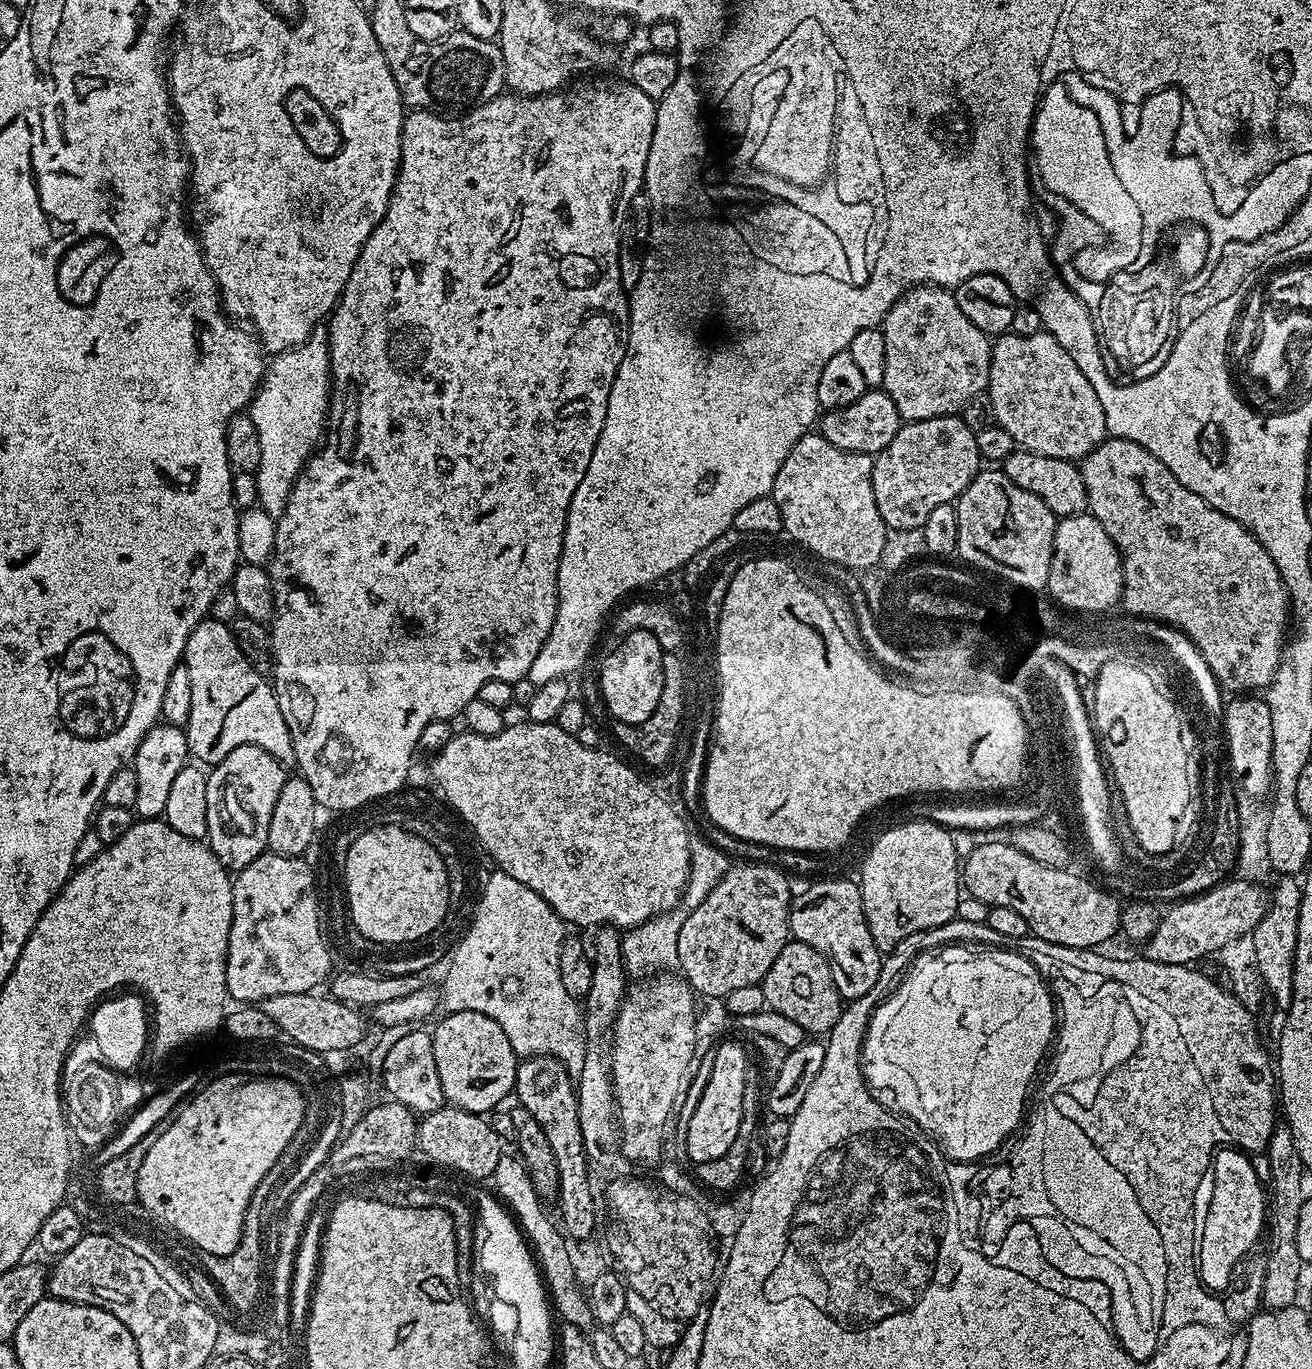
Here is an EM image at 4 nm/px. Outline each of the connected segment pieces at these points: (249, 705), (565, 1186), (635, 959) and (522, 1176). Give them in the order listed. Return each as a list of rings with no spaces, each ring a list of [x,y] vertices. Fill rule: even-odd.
[[[212,619],[201,620],[193,630],[182,657],[182,663],[190,670],[190,718],[186,735],[191,759],[204,766],[215,766],[230,750],[253,744],[266,750],[279,764],[295,765],[294,742],[286,718],[278,710],[275,687],[244,657],[231,627]]]
[[[530,1056],[521,1059],[516,1066],[516,1086],[514,1096],[519,1107],[525,1108],[542,1126],[554,1150],[554,1158],[560,1175],[559,1223],[572,1240],[591,1237],[596,1232],[596,1196],[592,1193],[592,1180],[588,1177],[590,1161],[582,1142],[582,1126],[578,1122],[578,1102],[576,1084],[568,1076],[559,1060],[552,1056]]]
[[[693,838],[690,842],[690,874],[680,897],[679,906],[651,916],[644,924],[627,929],[620,937],[620,953],[624,959],[624,970],[632,978],[651,978],[665,970],[672,970],[678,964],[678,933],[682,931],[682,922],[686,922],[688,913],[700,905],[702,898],[714,890],[730,867],[730,857],[720,848],[716,848],[706,838]]]
[[[501,1155],[498,1166],[494,1166],[490,1177],[490,1183],[493,1184],[491,1187],[494,1189],[495,1195],[503,1201],[508,1211],[515,1217],[521,1232],[524,1233],[525,1239],[531,1245],[531,1250],[546,1285],[547,1295],[558,1316],[558,1311],[560,1311],[561,1321],[564,1324],[573,1324],[585,1330],[591,1329],[594,1324],[592,1310],[588,1305],[587,1295],[582,1291],[582,1287],[575,1278],[573,1265],[569,1261],[569,1251],[567,1250],[569,1241],[566,1239],[565,1233],[558,1227],[557,1221],[553,1217],[552,1221],[548,1217],[547,1210],[540,1205],[543,1204],[542,1198],[537,1195],[534,1184],[530,1182],[528,1171],[524,1169],[524,1161],[515,1155],[512,1156]]]

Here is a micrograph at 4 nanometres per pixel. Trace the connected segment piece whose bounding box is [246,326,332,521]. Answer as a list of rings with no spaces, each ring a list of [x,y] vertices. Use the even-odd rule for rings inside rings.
[[[317,326],[298,346],[275,353],[267,361],[264,379],[246,409],[254,426],[258,426],[258,443],[262,449],[255,471],[256,503],[274,521],[279,520],[294,482],[326,431],[331,375],[328,334]]]

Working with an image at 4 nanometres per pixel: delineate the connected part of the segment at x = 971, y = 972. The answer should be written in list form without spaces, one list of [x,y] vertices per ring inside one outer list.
[[[959,942],[941,947],[939,951],[925,952],[912,963],[912,967],[904,973],[896,991],[877,1008],[876,1013],[872,1015],[872,1020],[868,1023],[868,1034],[864,1037],[863,1051],[868,1055],[868,1076],[872,1076],[876,1084],[888,1084],[892,1092],[896,1092],[900,1111],[910,1114],[910,1118],[914,1118],[918,1126],[926,1126],[933,1132],[934,1138],[944,1142],[944,1146],[948,1148],[952,1156],[968,1158],[968,1156],[986,1152],[998,1140],[1013,1135],[1021,1127],[1022,1117],[1026,1112],[1024,1099],[1028,1096],[1028,1087],[1036,1076],[1036,1067],[1039,1066],[1048,1043],[1051,1040],[1053,1043],[1054,1029],[1058,1024],[1053,993],[1042,972],[1039,972],[1035,966],[1037,967],[1029,957],[1018,952],[1004,952],[1000,948],[986,947],[977,950],[975,947],[965,946]]]

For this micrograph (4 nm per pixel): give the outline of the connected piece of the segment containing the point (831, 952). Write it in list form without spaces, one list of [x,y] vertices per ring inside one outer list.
[[[845,877],[822,878],[813,882],[810,888],[802,894],[793,897],[792,907],[789,909],[789,933],[795,940],[818,950],[829,959],[831,973],[834,976],[835,988],[841,999],[845,1001],[860,998],[874,986],[881,970],[882,953],[877,950],[873,935],[870,934],[868,923],[865,920],[865,910],[862,906],[860,885],[857,881],[844,880]]]

